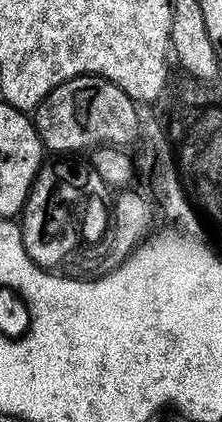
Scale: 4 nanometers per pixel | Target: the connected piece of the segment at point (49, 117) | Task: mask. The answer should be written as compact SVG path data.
M88 76L61 84L39 105L33 121L44 147L59 154L91 152L100 147L130 148L141 138L138 105L108 78Z

